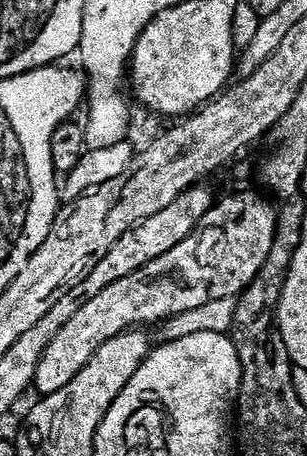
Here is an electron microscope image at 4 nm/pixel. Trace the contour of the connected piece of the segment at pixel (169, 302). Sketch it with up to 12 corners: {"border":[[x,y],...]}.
{"border":[[240,191],[86,301],[38,361],[66,389],[114,337],[244,294],[278,207]]}

